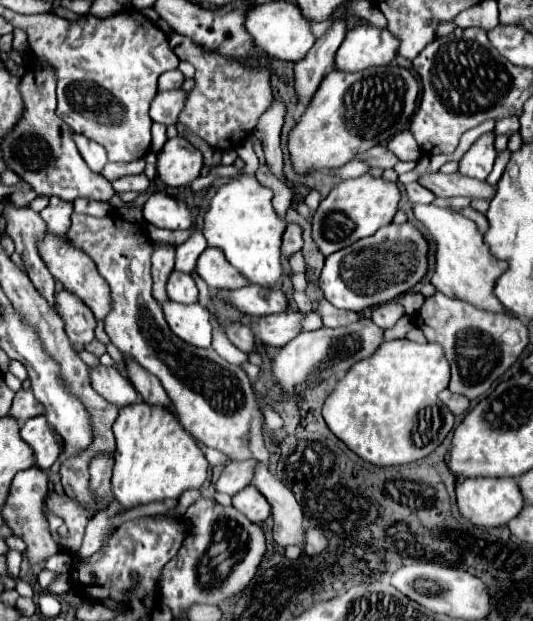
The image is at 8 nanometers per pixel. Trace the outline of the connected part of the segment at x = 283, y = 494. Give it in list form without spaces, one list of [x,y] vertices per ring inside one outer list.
[[[257,462],[253,470],[251,486],[255,486],[271,504],[273,540],[283,548],[289,544],[301,546],[305,524],[303,524],[301,506],[295,500],[293,492],[267,470],[267,464],[261,464],[261,462]]]

